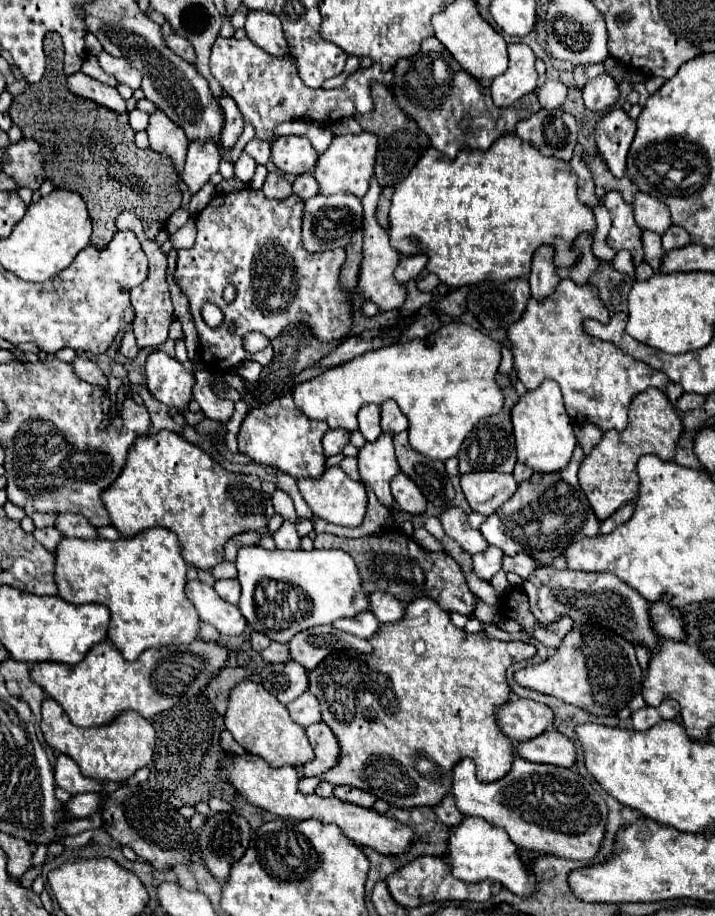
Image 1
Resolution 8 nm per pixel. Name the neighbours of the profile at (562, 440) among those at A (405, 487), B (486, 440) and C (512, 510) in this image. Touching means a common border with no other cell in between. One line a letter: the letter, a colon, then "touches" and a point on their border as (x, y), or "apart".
A: apart
B: touches (512, 429)
C: touches (562, 468)

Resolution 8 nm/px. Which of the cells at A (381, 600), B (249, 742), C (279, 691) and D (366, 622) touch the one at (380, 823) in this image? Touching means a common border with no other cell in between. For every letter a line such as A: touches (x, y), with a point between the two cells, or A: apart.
A: apart
B: touches (269, 763)
C: apart
D: apart

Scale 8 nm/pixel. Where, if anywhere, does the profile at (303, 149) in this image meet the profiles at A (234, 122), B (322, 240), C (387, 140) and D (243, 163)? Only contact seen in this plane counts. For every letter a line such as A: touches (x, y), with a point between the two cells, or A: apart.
A: apart
B: apart
C: apart
D: apart

